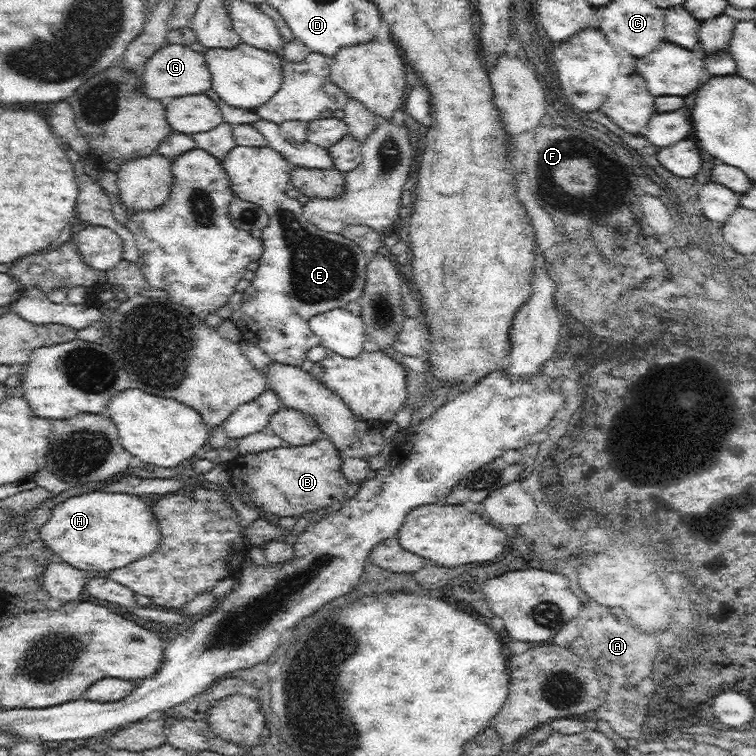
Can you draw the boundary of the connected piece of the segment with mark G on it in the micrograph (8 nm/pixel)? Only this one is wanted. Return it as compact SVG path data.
M170 44L159 48L142 66L142 92L154 100L170 100L187 95L204 94L212 90L212 76L204 55L182 44Z

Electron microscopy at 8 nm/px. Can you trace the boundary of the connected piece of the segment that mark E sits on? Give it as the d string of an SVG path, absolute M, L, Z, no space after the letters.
M236 146L221 160L221 165L230 179L233 195L261 206L270 219L268 226L261 230L263 253L259 258L254 279L243 292L240 308L232 313L230 319L237 325L243 342L261 348L274 363L298 367L307 360L308 350L318 346L320 342L309 327L309 318L335 308L344 308L348 302L357 301L362 296L366 284L368 256L353 240L342 234L324 232L304 218L303 205L291 192L291 166L277 151L268 146Z

